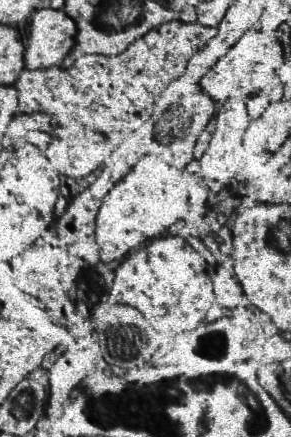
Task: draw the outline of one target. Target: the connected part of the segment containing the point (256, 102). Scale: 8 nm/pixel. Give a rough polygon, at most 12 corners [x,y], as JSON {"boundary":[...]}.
{"boundary":[[253,95],[247,101],[247,115],[259,117],[271,99]]}

